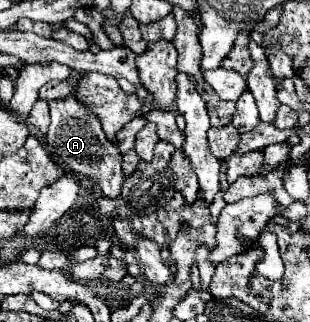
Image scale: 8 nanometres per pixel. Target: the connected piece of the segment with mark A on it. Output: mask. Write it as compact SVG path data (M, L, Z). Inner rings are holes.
M76 90L70 92L66 98L62 100L52 100L50 102L50 128L46 132L46 136L42 138L46 150L52 154L52 158L56 158L60 164L64 164L68 170L78 172L80 176L92 178L100 184L102 192L106 194L106 198L118 198L118 190L124 184L124 174L122 174L122 156L118 152L118 148L108 142L100 120L96 120L96 116L88 110L84 110L84 106L80 106L80 102L76 102Z

